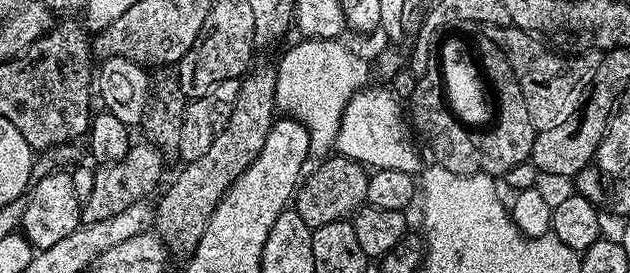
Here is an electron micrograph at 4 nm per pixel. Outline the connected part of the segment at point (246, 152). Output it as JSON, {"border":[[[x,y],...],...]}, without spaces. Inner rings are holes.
{"border":[[[252,67],[239,80],[233,114],[229,114],[225,130],[221,130],[221,134],[213,138],[213,146],[209,146],[208,152],[202,158],[197,158],[197,162],[192,164],[184,163],[179,177],[168,186],[167,194],[160,202],[159,208],[157,204],[153,224],[157,234],[172,253],[194,253],[195,247],[201,242],[201,234],[205,234],[213,218],[213,210],[217,210],[229,186],[233,186],[233,182],[255,161],[257,154],[261,154],[265,138],[269,138],[271,125],[277,119],[276,90],[277,78],[274,67]]]}

